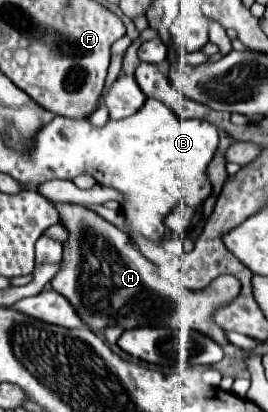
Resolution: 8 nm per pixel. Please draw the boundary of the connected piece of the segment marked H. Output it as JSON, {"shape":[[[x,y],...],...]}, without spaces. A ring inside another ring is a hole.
{"shape":[[[52,203],[52,205],[56,205],[56,211],[60,213],[60,223],[68,229],[68,239],[62,243],[64,265],[60,267],[60,273],[56,273],[52,287],[54,291],[58,291],[70,301],[70,305],[76,309],[76,313],[88,325],[88,329],[92,327],[94,333],[98,333],[112,325],[120,325],[122,329],[134,329],[136,325],[138,327],[168,325],[172,329],[188,327],[188,329],[200,329],[200,333],[208,333],[208,337],[212,337],[222,347],[228,345],[224,329],[220,329],[218,325],[212,325],[212,313],[220,305],[226,305],[228,301],[236,299],[236,295],[240,293],[240,281],[236,277],[220,275],[216,277],[216,281],[212,281],[208,289],[200,289],[196,293],[192,293],[190,289],[178,289],[176,293],[174,287],[156,273],[156,267],[140,253],[140,249],[132,243],[132,239],[122,229],[114,227],[112,223],[108,223],[106,219],[102,219],[98,213],[94,213],[88,207],[74,205],[74,203]],[[126,315],[130,315],[130,323],[124,323]]]}

